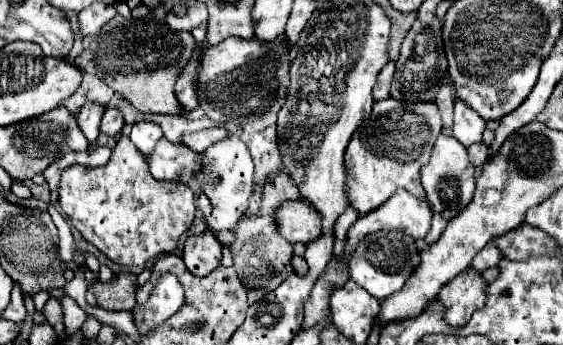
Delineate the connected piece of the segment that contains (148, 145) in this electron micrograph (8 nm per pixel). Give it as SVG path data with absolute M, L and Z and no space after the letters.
M142 121L142 123L132 125L130 139L138 147L138 151L144 157L148 157L154 151L156 143L162 139L162 129L160 129L160 125L156 125L152 121Z

